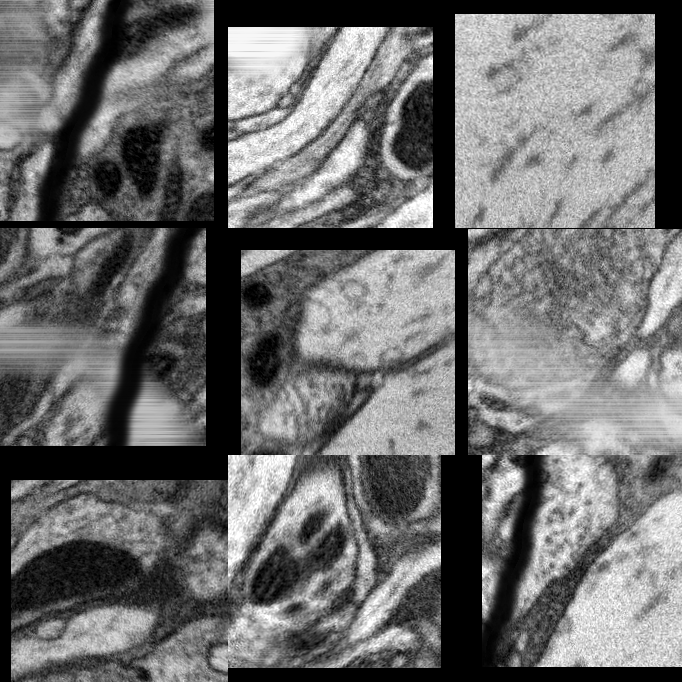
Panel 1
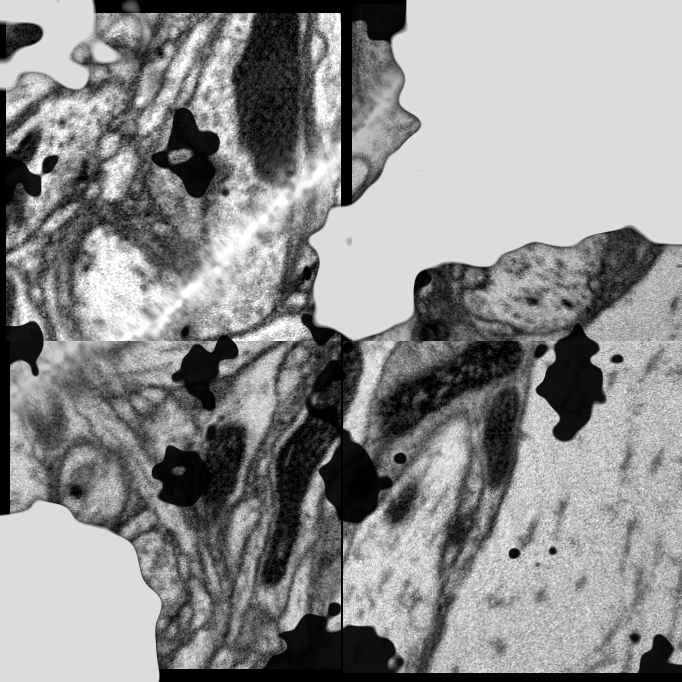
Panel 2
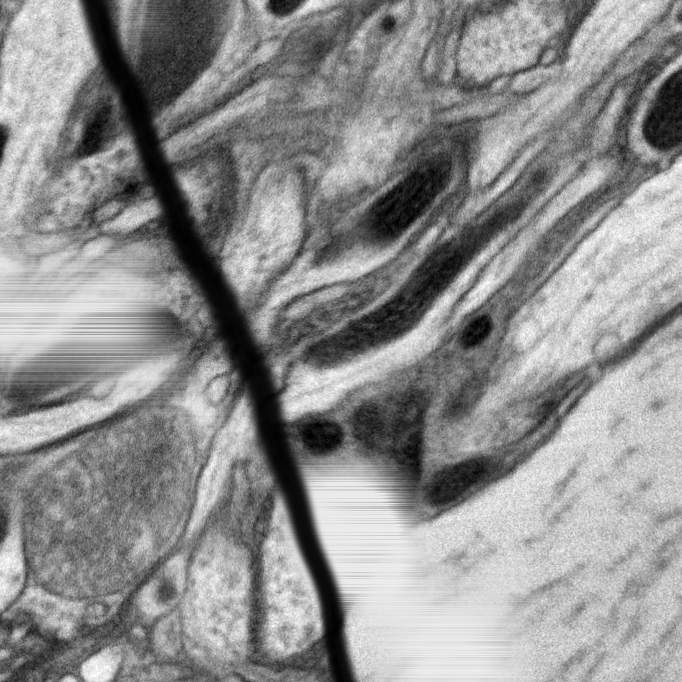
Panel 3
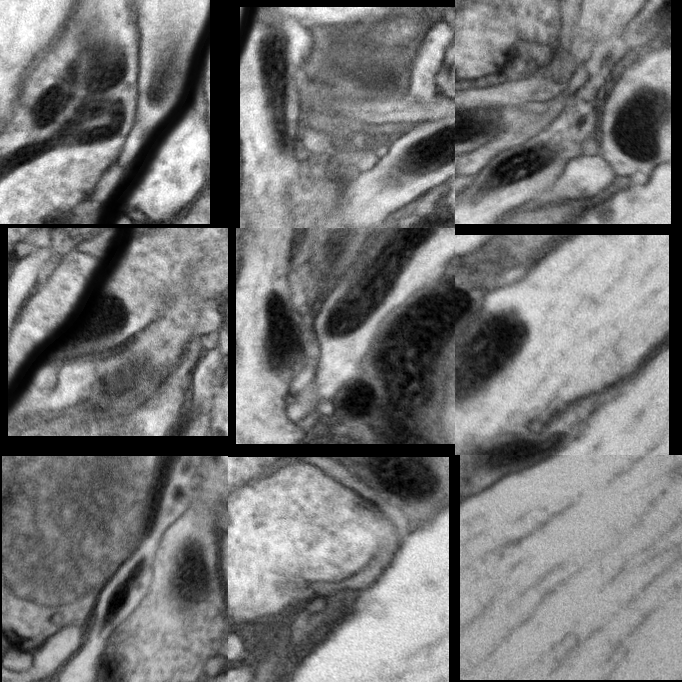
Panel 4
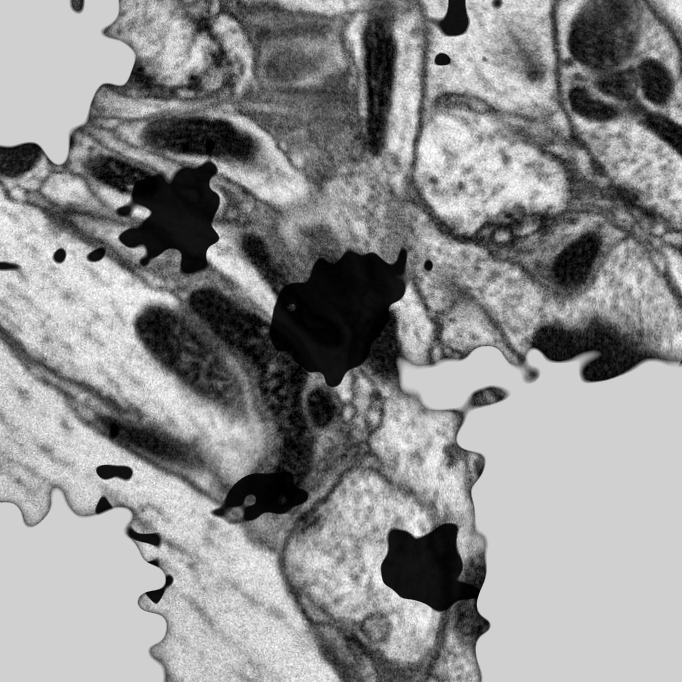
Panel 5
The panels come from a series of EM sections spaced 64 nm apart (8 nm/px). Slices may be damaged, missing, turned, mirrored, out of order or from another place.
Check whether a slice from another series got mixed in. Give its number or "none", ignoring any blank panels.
none

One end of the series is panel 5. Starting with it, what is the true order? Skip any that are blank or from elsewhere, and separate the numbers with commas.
5, 4, 2, 3, 1

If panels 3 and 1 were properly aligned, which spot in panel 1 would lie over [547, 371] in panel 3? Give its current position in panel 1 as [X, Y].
[339, 363]

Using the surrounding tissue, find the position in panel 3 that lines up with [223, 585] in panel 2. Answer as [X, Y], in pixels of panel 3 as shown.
[538, 110]

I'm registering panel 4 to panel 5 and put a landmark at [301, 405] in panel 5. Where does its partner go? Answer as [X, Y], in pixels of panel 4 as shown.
[381, 393]

